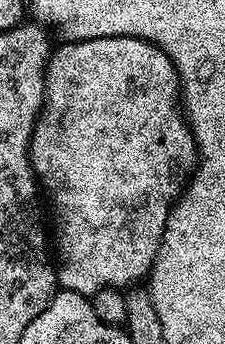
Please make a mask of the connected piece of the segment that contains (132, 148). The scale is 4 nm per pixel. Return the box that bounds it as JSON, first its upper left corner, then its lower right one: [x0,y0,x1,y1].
[28,36,198,298]

